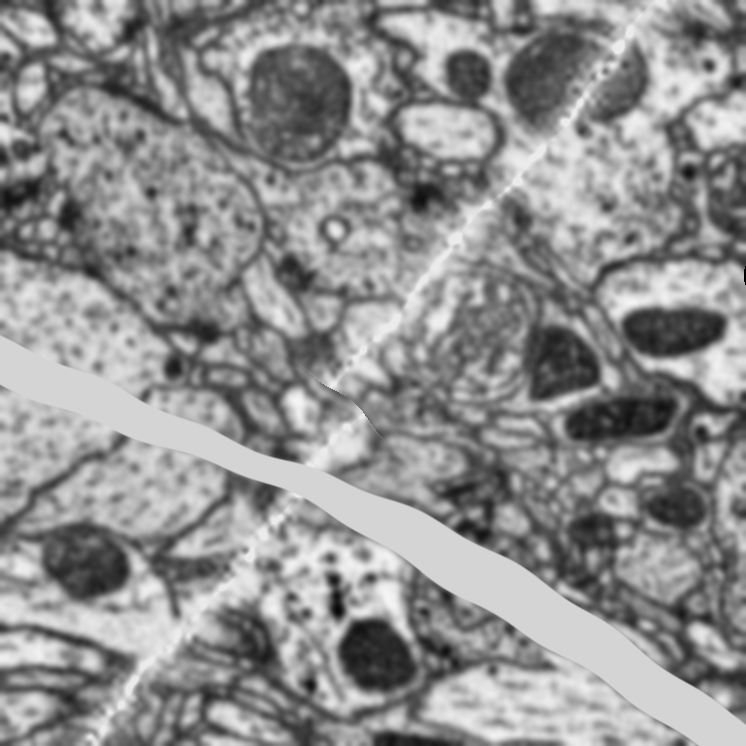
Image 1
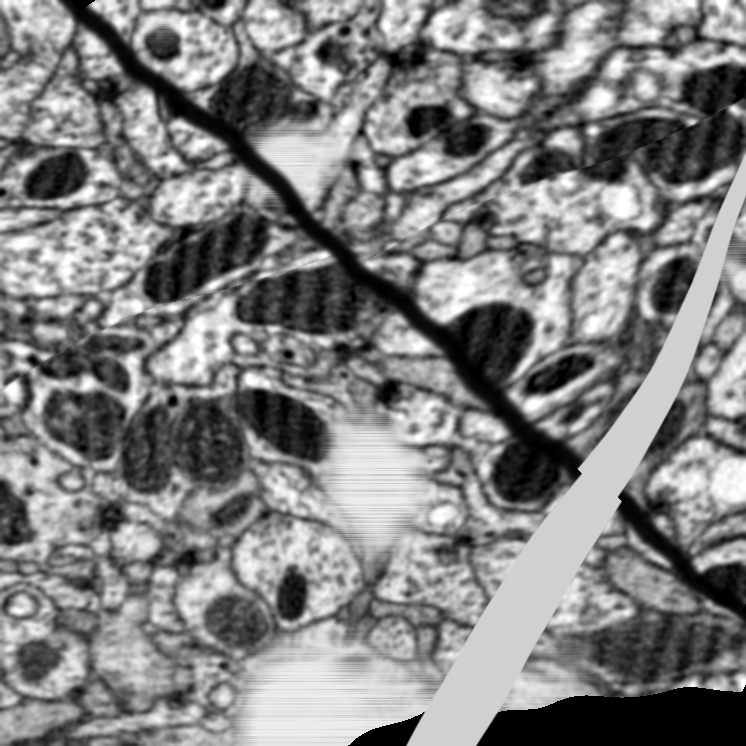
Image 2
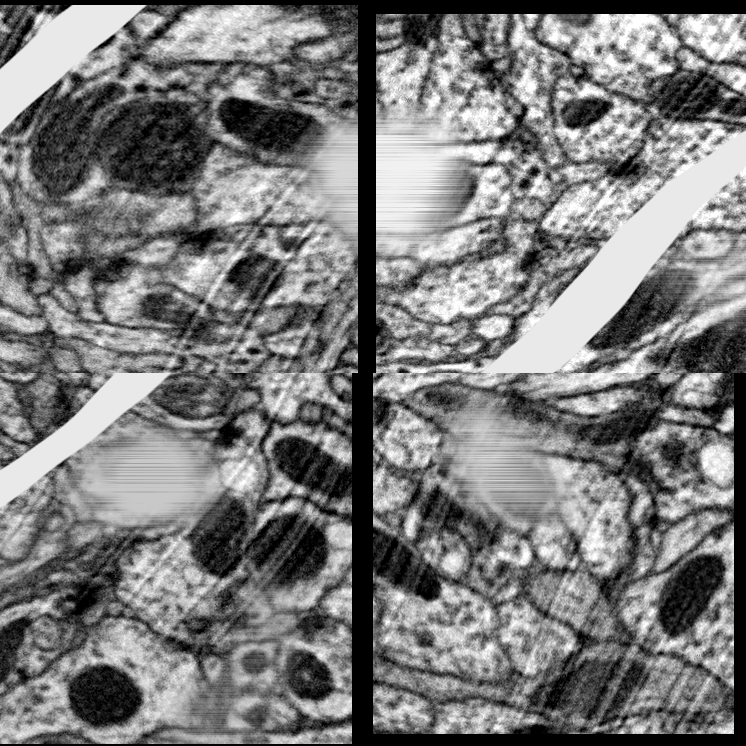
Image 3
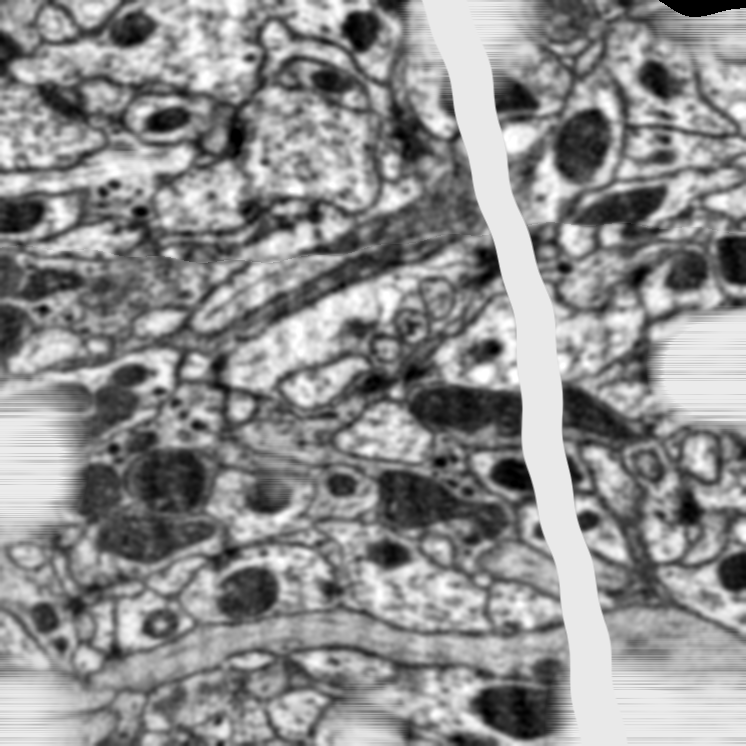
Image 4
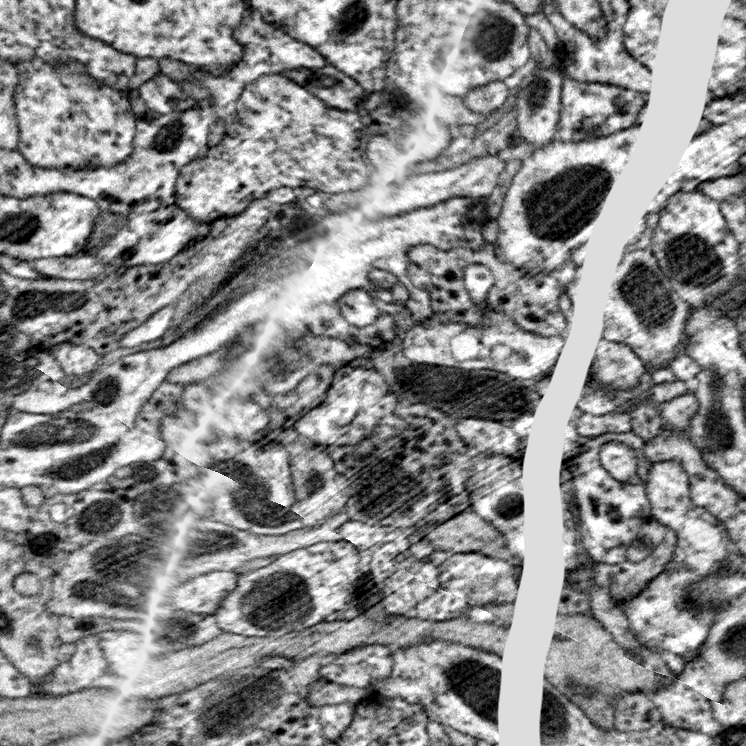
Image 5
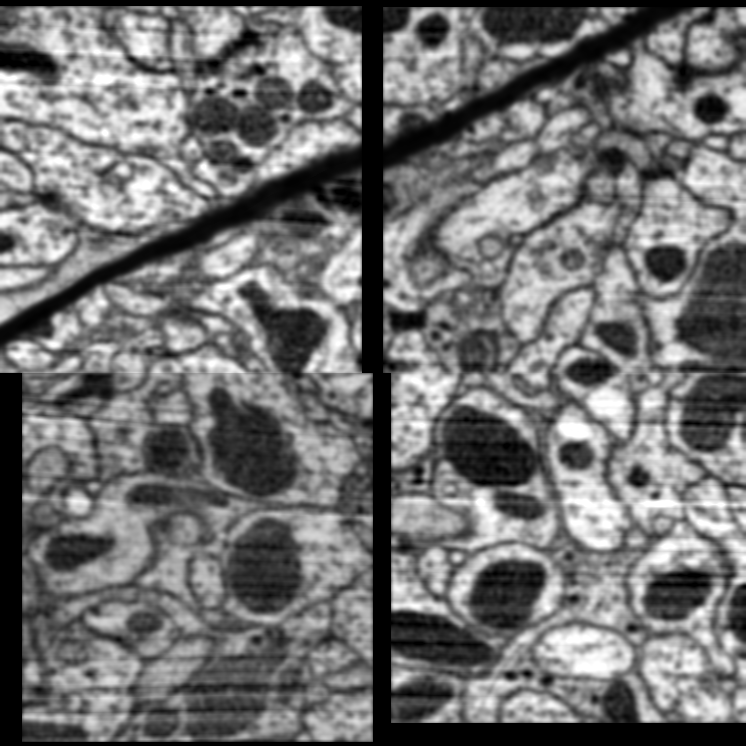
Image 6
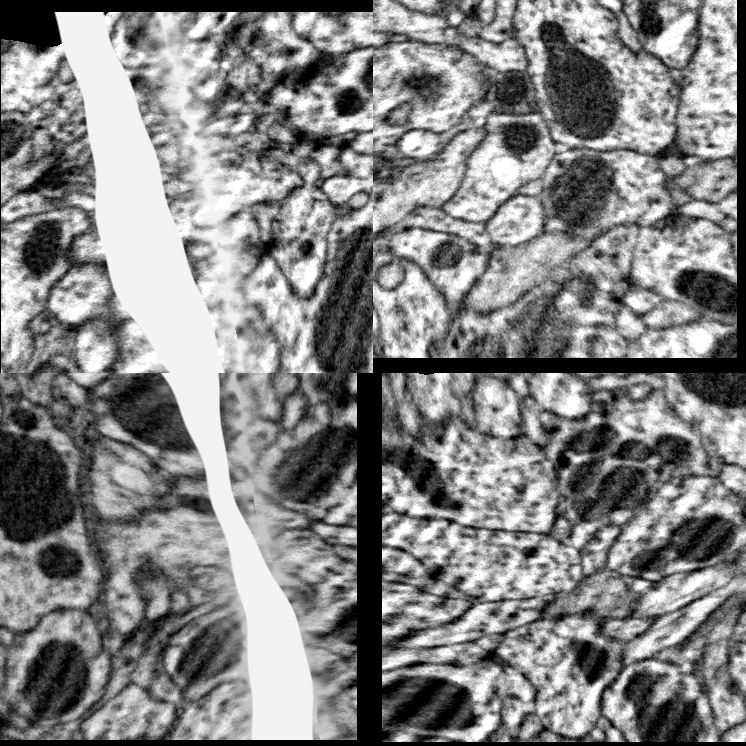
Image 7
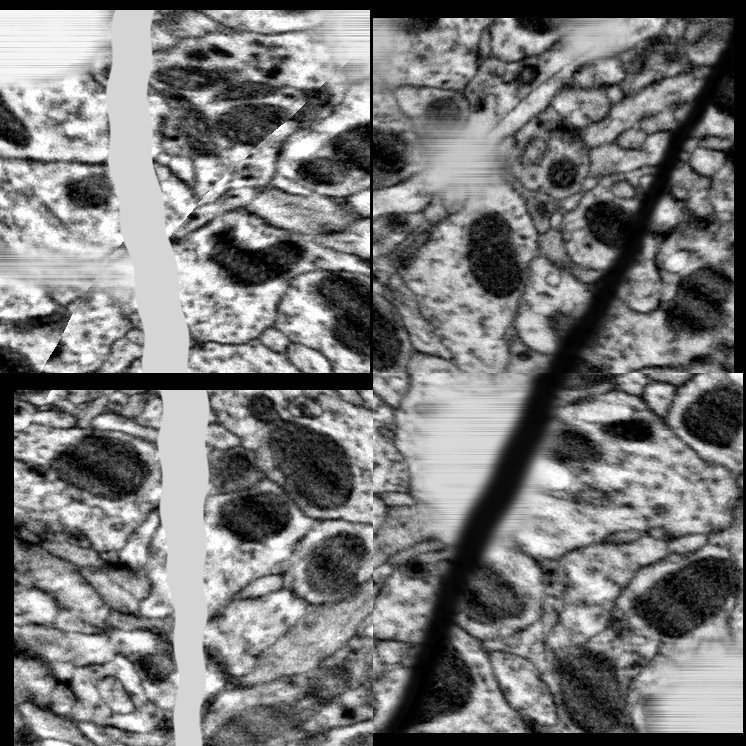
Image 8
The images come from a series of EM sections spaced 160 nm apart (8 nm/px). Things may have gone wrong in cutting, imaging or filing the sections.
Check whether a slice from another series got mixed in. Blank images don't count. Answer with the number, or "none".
1

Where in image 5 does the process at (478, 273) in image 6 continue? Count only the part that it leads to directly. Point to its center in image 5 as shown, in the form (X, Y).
(311, 300)

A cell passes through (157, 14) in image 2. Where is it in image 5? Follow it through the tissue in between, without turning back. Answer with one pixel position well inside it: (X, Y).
(196, 21)

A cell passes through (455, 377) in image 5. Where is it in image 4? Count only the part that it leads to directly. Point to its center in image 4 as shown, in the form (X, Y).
(480, 421)

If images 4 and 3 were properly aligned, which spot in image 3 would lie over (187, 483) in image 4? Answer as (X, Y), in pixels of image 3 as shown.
(168, 142)

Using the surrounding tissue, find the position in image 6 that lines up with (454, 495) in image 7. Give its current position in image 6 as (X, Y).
(79, 109)

